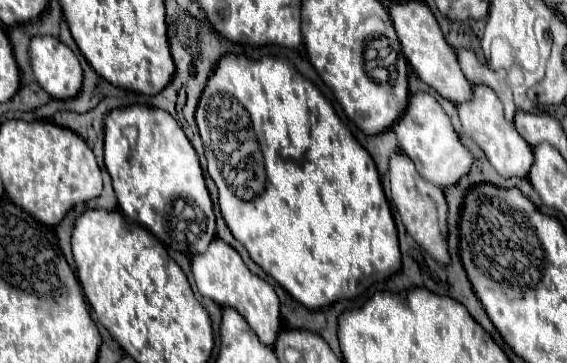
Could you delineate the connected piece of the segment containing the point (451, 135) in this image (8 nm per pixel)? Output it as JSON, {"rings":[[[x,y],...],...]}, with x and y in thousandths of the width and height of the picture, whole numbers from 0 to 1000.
{"rings":[[[737,251],[734,262],[727,262],[720,273],[720,295],[709,328],[695,339],[691,361],[702,377],[705,410],[730,444],[730,455],[737,460],[737,477],[758,504],[780,521],[797,515],[811,499],[815,482],[829,471],[829,455],[832,455],[829,416],[822,416],[822,405],[811,394],[808,366],[801,361],[790,317],[783,311],[776,284],[758,256]]]}

